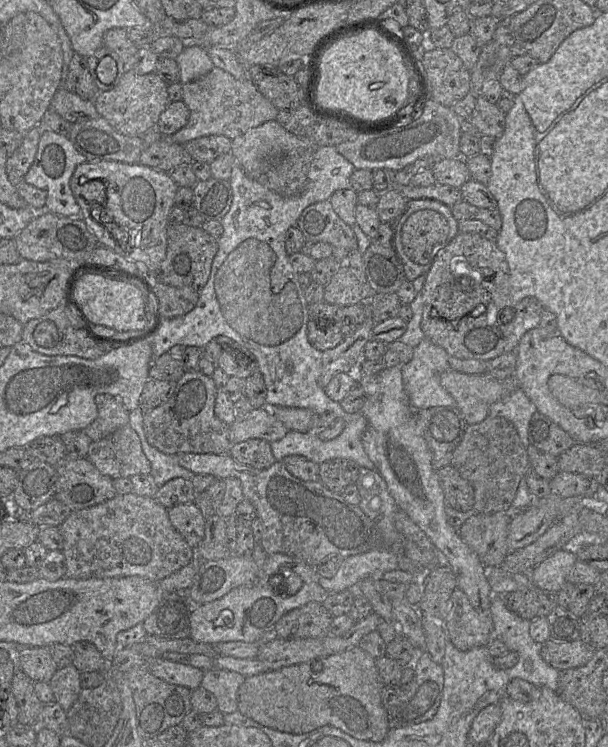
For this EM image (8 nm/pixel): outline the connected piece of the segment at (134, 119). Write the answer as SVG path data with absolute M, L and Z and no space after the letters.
M126 70L113 89L98 92L93 99L98 115L116 131L128 137L140 136L155 128L161 113L169 103L167 84L158 75L137 74L132 70Z

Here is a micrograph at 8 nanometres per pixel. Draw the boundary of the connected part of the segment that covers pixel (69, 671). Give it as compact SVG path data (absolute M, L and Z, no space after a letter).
M73 665L58 668L49 681L55 702L66 712L73 706L81 693L81 672Z

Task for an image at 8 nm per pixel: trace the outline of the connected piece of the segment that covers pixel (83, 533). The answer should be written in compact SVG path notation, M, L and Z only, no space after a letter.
M132 492L116 494L114 498L105 502L72 511L58 528L63 537L62 552L66 559L66 576L64 578L139 576L153 582L159 582L197 559L196 550L171 524L168 509L154 497L136 495Z

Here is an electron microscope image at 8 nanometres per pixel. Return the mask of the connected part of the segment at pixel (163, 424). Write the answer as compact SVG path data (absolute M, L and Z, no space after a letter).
M187 370L176 382L176 389L171 398L143 414L144 432L148 443L165 454L177 453L229 453L232 445L229 440L230 425L220 420L214 412L217 388L212 377L198 370Z

